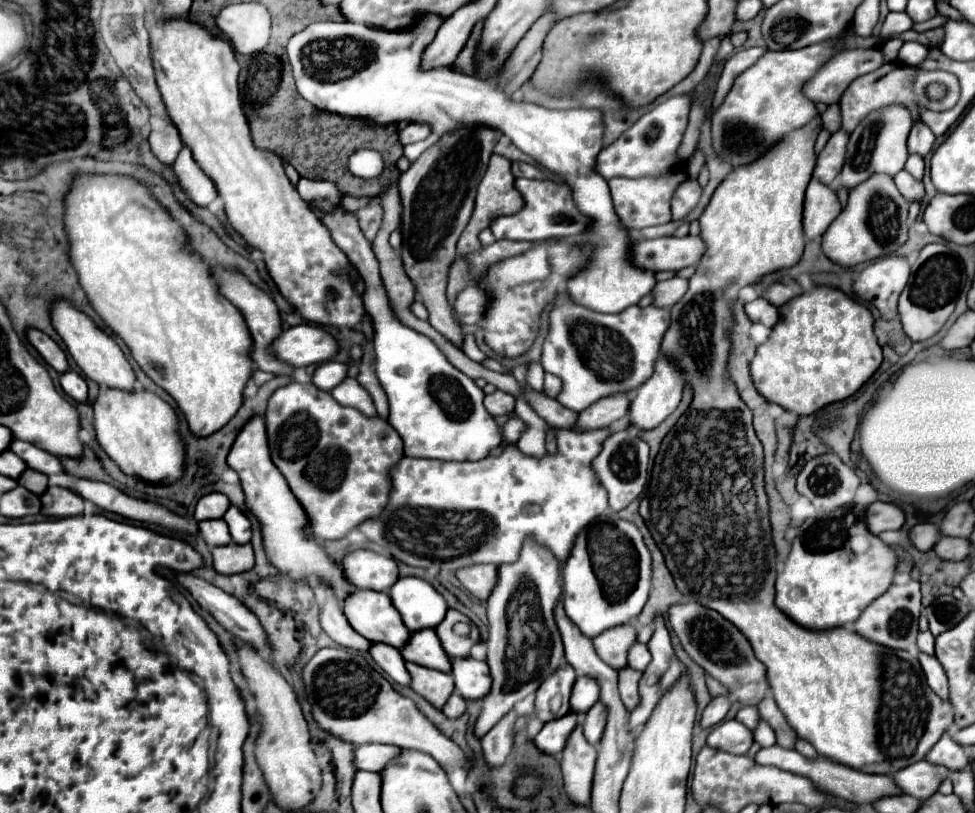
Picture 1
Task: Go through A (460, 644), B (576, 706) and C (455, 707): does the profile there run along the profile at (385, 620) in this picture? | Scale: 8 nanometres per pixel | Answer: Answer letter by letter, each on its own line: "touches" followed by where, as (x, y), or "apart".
A: apart
B: apart
C: apart

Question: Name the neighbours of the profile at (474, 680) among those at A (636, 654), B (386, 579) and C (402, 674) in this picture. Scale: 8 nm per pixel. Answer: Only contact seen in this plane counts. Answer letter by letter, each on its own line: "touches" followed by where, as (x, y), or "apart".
A: apart
B: apart
C: apart

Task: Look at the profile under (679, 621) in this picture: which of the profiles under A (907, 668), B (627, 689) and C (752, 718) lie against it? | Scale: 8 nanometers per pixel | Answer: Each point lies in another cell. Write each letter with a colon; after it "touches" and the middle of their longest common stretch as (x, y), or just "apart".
A: touches (742, 631)
B: apart
C: touches (750, 706)

